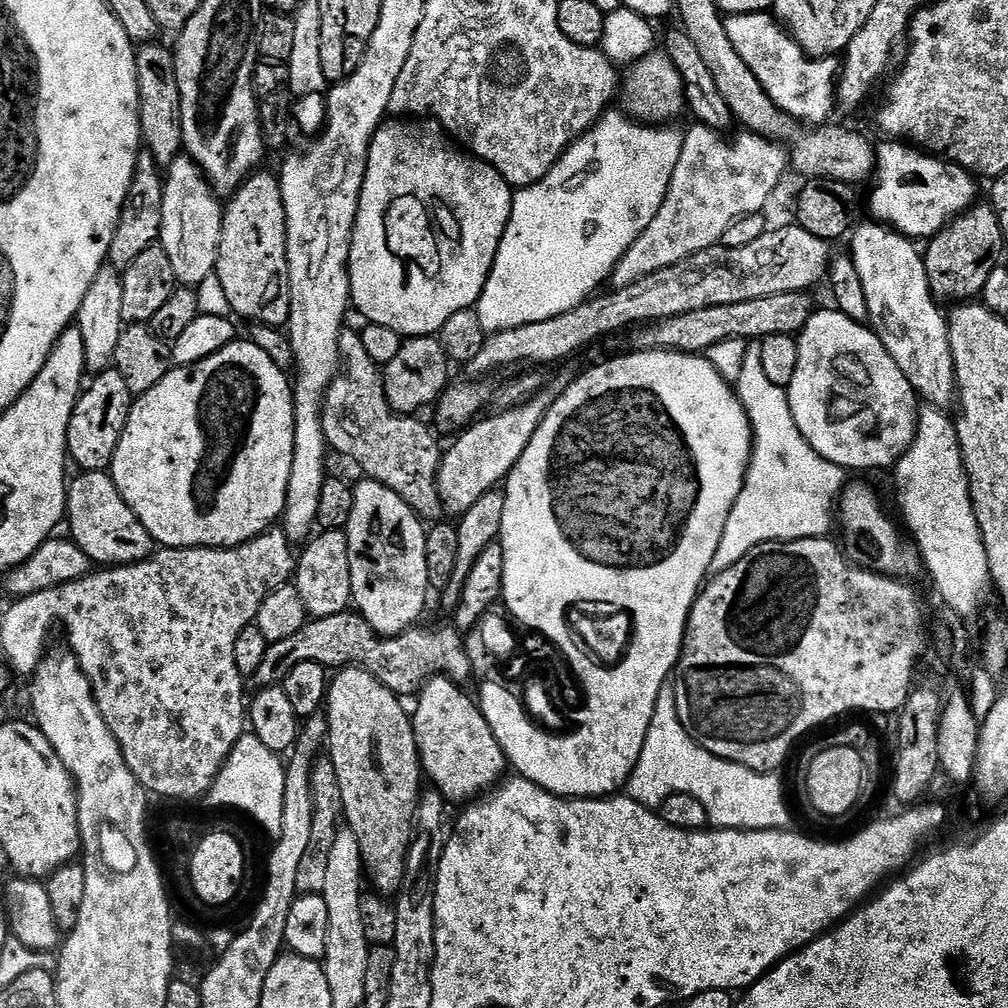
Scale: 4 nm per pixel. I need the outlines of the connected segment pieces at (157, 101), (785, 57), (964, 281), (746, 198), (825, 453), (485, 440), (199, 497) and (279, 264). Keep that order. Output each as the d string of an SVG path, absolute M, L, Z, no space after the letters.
M153 42L141 45L136 53L139 88L140 132L145 149L161 169L166 170L183 153L181 91L178 90L173 51Z
M771 11L728 16L724 25L734 50L738 50L738 58L754 70L754 78L762 82L766 94L786 115L808 126L823 125L831 117L828 115L832 108L834 112L837 107L836 86L842 67L839 59L807 56Z
M977 203L967 211L961 212L947 227L931 237L931 240L927 243L929 244L928 248L925 247L923 257L927 281L930 282L932 296L935 297L937 303L946 304L946 302L950 302L949 304L957 304L977 299L983 293L990 274L993 273L1001 261L999 258L1004 250L1006 238L1002 234L998 216L991 203L979 204Z
M693 123L692 129L684 132L682 158L678 158L678 166L674 166L674 178L670 178L670 186L666 190L666 198L662 202L662 210L654 214L654 222L644 231L645 242L631 244L626 254L612 269L610 284L613 289L625 288L636 280L641 280L646 274L654 274L663 268L674 266L694 254L707 248L717 247L723 231L734 221L744 216L761 213L769 197L778 185L784 172L789 171L790 156L784 152L779 143L757 136L754 132L740 130L733 140L727 140L727 135L713 132L707 124Z
M837 310L813 311L806 326L798 333L798 339L798 370L794 370L794 382L790 382L786 391L794 422L798 422L798 430L802 430L806 442L810 442L810 446L814 446L822 458L845 470L891 469L914 442L921 410L917 394L906 374L898 370L898 362L890 358L886 346L871 327Z
M556 376L553 380L549 379L532 399L513 408L496 410L493 416L485 415L477 419L455 437L457 440L449 448L447 445L440 458L440 468L436 472L440 506L447 515L449 512L452 518L463 516L466 510L470 510L470 506L474 506L474 502L478 502L478 498L482 498L482 494L493 491L507 481L509 472L522 458L530 438L543 422L544 415L564 393L569 383L569 377Z
M237 338L222 350L218 350L218 354L210 354L210 358L202 362L173 367L148 393L135 397L130 418L126 422L126 430L122 430L118 450L114 450L110 475L126 506L130 506L134 514L138 514L138 522L146 526L157 545L166 548L237 548L247 540L269 531L275 525L272 523L275 520L277 523L283 517L286 494L290 486L290 466L294 462L295 425L296 402L289 373L276 366L273 359L252 344L251 340Z
M257 170L245 179L244 183L227 201L223 209L224 225L218 246L216 275L226 292L227 301L236 316L255 322L280 328L287 325L290 314L290 278L288 277L288 259L286 258L286 210L282 202L282 190L279 179L265 170Z

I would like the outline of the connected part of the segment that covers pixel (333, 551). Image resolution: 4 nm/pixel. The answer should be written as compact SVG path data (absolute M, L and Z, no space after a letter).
M321 531L307 541L304 550L304 553L299 553L296 561L294 585L301 596L307 615L315 618L349 611L352 604L352 583L347 535L343 531Z

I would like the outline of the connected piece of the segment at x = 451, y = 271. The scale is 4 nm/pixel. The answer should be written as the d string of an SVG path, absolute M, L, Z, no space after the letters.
M392 118L381 124L372 136L372 145L368 151L366 178L362 186L356 225L352 231L350 254L348 255L348 277L352 291L351 303L354 305L355 311L357 308L365 316L363 319L367 323L390 326L390 330L400 333L401 337L411 338L414 336L436 336L442 330L442 326L446 326L446 321L454 314L458 314L458 310L475 309L488 281L488 276L492 272L498 254L498 246L502 242L506 226L510 222L513 195L512 185L506 183L502 174L498 174L498 170L494 170L494 166L490 166L485 160L479 160L476 156L457 147L437 120L431 118Z

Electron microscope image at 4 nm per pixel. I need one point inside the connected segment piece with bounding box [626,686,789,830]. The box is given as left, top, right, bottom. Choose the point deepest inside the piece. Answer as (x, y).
(671, 761)

